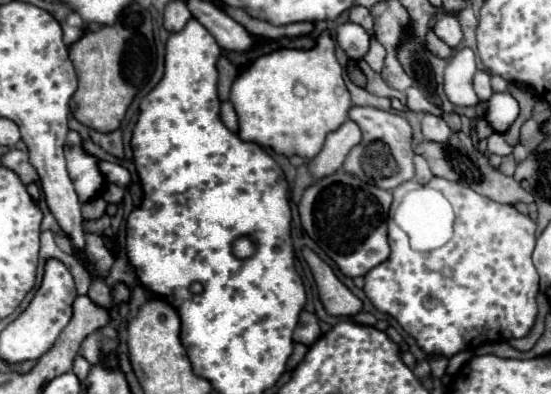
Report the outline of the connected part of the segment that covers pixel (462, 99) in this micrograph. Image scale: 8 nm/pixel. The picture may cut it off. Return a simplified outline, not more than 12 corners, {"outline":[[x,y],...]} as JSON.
{"outline":[[457,51],[445,69],[445,95],[475,107],[475,53]]}

